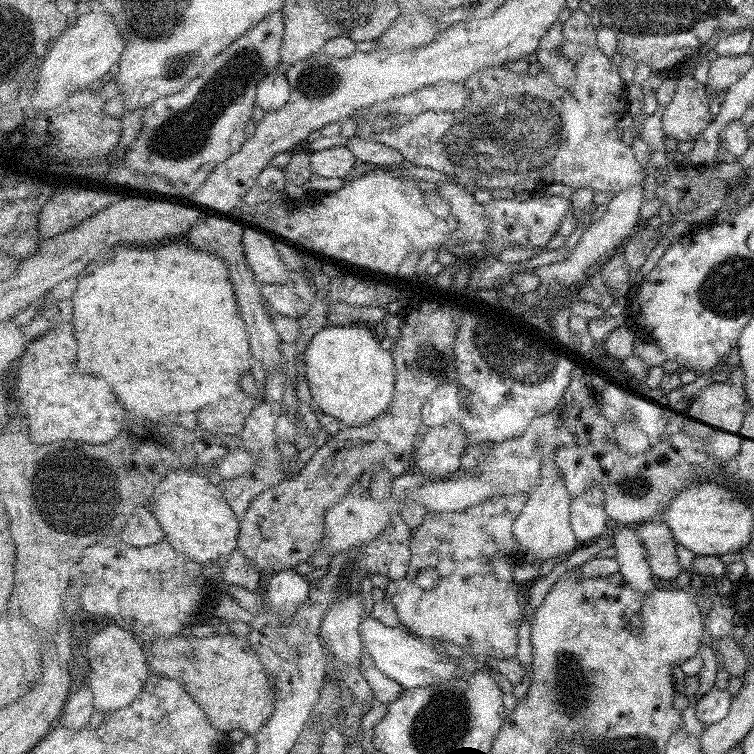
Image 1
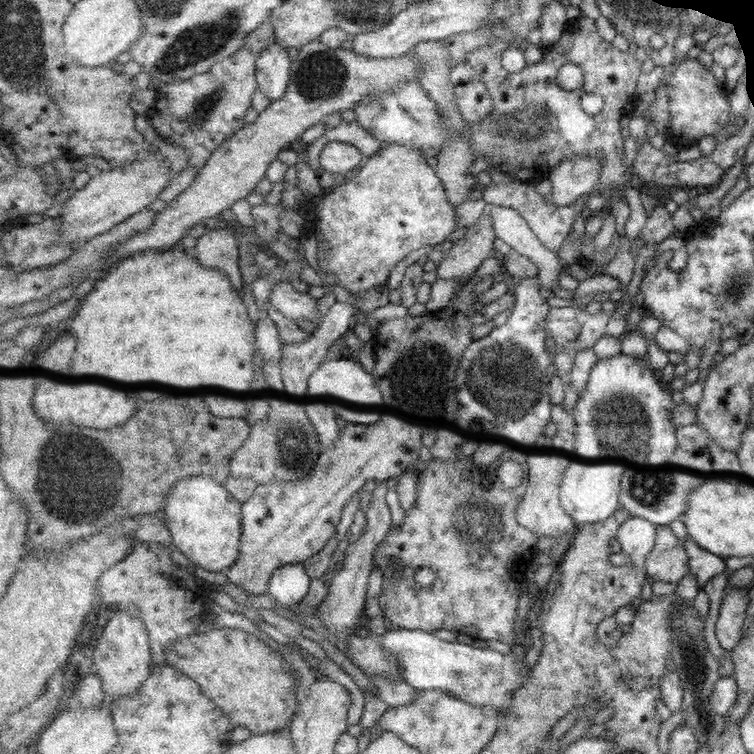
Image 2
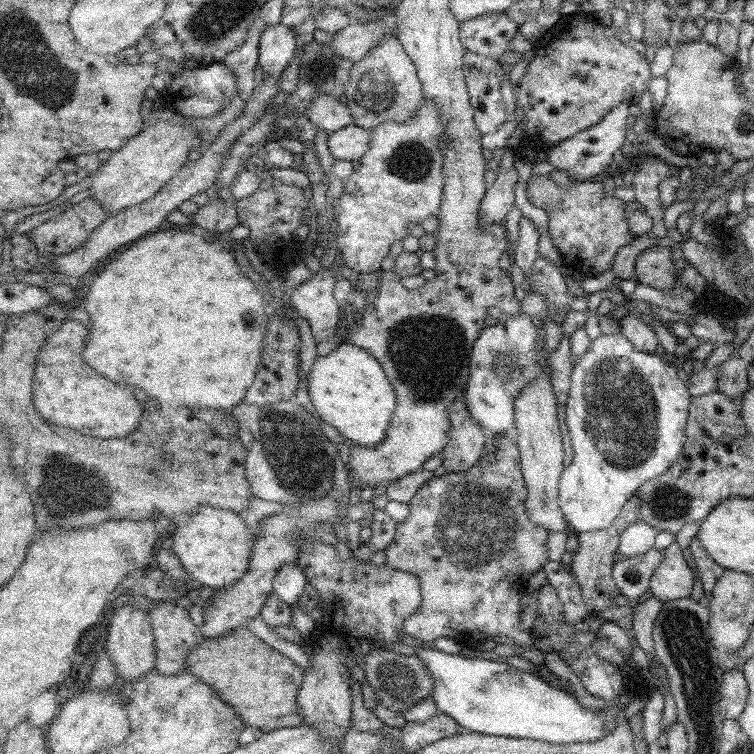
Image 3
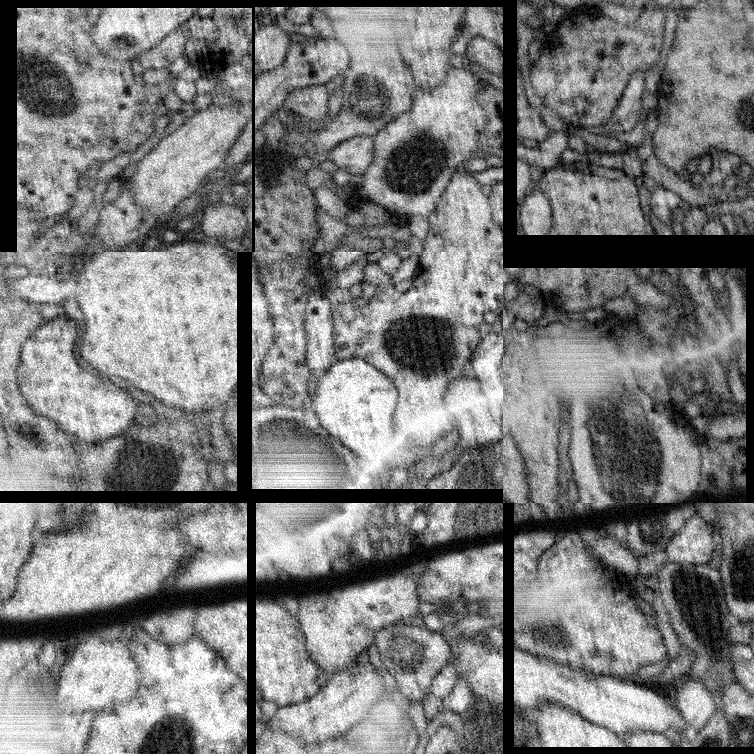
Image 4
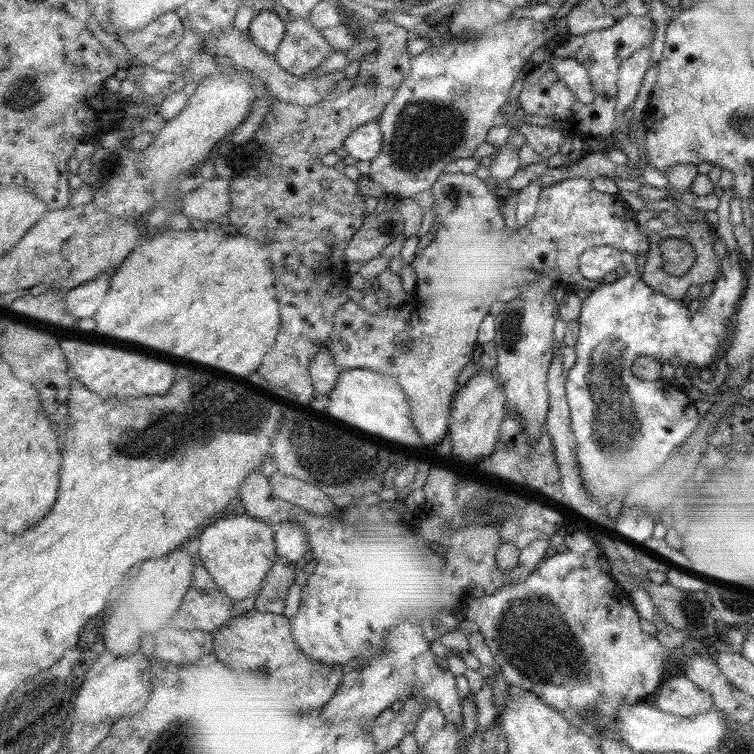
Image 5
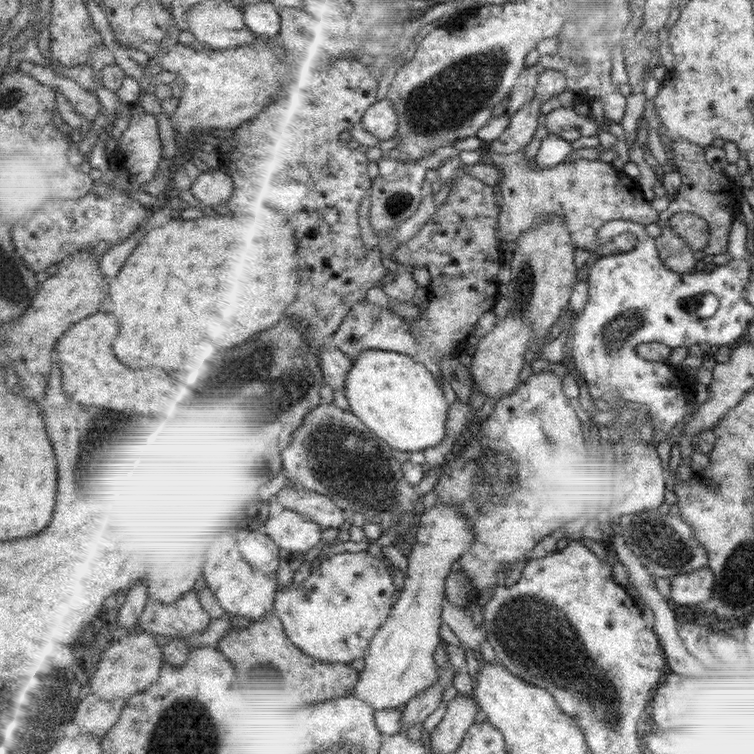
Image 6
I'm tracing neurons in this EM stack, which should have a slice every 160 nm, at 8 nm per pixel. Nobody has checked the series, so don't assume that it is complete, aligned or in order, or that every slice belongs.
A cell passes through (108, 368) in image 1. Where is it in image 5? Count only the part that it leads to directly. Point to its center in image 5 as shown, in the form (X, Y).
(191, 311)

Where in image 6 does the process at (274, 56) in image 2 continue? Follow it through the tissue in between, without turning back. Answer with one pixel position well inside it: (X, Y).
(263, 18)

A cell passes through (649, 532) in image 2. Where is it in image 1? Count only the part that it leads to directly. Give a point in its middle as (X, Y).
(631, 550)

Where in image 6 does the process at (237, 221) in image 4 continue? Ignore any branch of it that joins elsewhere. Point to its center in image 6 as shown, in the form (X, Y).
(213, 189)

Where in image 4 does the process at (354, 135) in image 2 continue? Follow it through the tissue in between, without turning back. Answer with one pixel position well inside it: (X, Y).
(312, 102)

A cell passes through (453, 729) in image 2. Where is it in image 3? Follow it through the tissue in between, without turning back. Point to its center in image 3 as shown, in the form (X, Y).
(415, 736)

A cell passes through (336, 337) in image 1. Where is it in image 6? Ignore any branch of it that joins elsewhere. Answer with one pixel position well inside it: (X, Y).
(398, 397)

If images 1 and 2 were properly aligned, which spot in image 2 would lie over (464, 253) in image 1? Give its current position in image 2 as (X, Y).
(470, 245)

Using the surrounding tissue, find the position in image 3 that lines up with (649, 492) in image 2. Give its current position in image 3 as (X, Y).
(647, 507)

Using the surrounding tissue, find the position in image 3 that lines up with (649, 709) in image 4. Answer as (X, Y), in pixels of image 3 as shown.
(633, 730)

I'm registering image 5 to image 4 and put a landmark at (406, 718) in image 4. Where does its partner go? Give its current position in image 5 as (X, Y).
(402, 735)

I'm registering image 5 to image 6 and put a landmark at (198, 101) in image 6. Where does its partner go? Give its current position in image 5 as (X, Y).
(197, 104)

